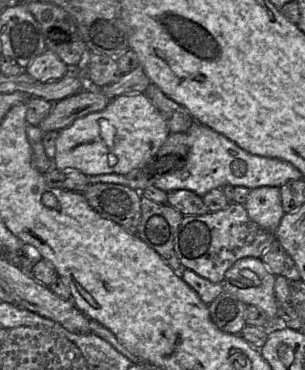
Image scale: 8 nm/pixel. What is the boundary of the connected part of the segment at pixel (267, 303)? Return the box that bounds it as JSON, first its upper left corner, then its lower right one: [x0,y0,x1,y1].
[223,258,278,322]

